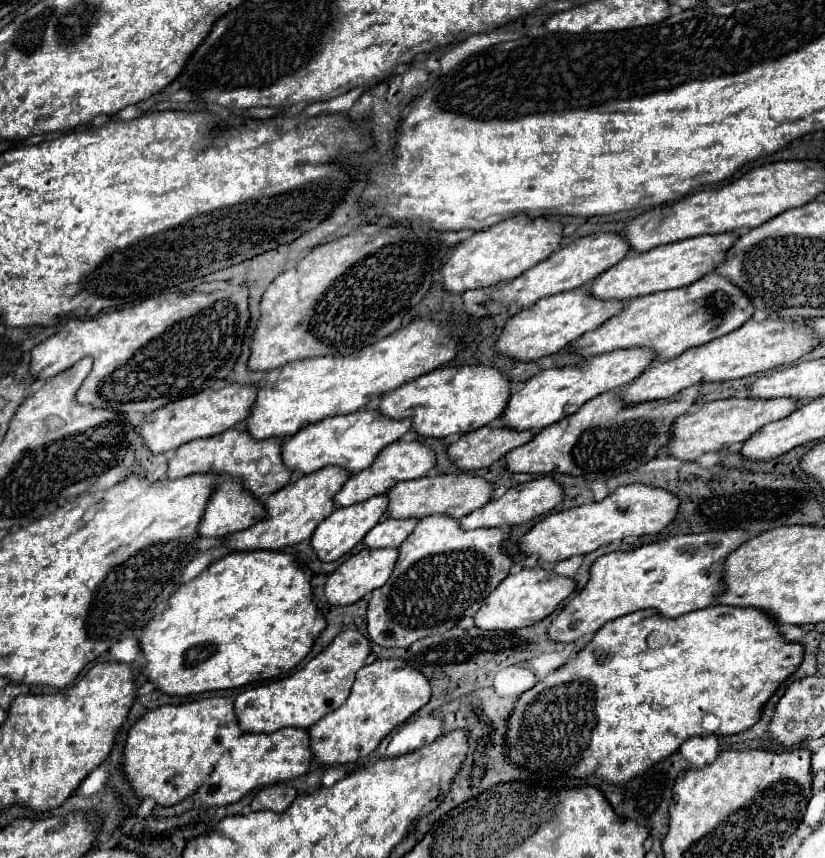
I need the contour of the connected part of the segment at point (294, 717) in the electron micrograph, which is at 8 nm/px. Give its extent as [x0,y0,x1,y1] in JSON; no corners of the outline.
[233,630,371,734]

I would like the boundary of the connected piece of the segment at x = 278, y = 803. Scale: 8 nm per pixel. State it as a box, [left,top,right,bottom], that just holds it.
[251,784,297,812]

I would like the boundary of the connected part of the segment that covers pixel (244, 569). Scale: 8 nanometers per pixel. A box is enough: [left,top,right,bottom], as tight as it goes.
[137,552,327,696]

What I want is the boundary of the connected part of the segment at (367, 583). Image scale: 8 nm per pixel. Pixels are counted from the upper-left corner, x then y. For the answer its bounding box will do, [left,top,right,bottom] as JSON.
[323,548,397,606]

